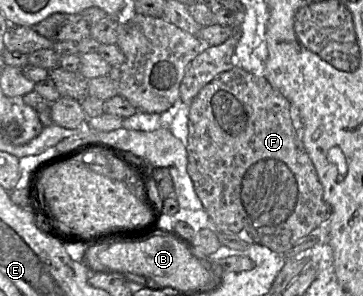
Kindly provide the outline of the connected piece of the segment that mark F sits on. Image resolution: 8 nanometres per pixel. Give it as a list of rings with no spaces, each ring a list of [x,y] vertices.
[[[233,67],[217,75],[192,100],[189,106],[186,145],[188,175],[193,182],[197,196],[203,204],[203,209],[207,212],[218,230],[232,232],[249,244],[259,244],[282,255],[296,245],[298,241],[318,228],[322,222],[328,222],[331,215],[331,208],[324,200],[323,187],[318,179],[316,170],[300,143],[293,126],[290,109],[291,103],[264,76],[258,76],[242,68]]]

